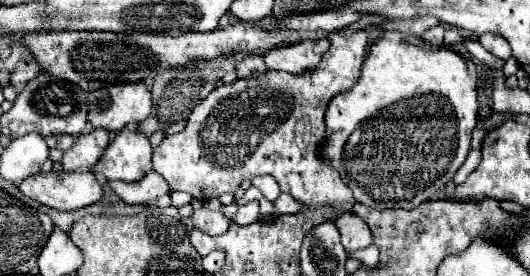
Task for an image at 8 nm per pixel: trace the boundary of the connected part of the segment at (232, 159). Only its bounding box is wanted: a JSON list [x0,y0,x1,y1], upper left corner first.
[153,31,369,209]

